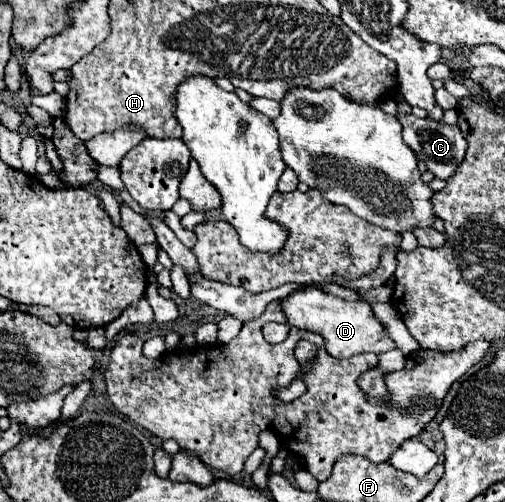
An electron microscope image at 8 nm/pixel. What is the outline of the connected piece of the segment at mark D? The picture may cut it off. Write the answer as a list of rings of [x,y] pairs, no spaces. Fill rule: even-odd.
[[[300,288],[286,298],[280,298],[280,308],[286,316],[288,326],[302,328],[308,332],[318,332],[324,338],[326,352],[334,358],[352,358],[356,354],[372,352],[384,354],[394,348],[394,342],[384,334],[382,326],[376,322],[370,304],[366,302],[346,302],[332,294],[322,292],[320,288]]]

